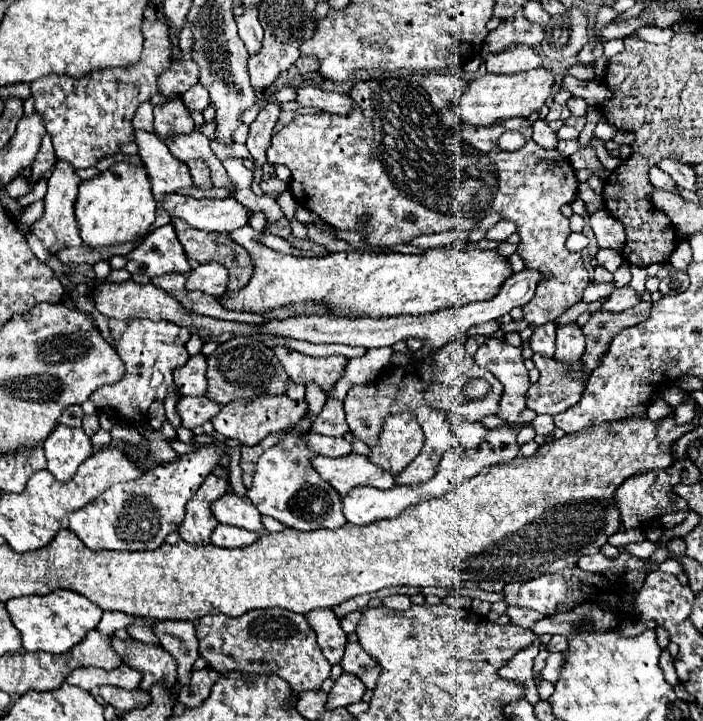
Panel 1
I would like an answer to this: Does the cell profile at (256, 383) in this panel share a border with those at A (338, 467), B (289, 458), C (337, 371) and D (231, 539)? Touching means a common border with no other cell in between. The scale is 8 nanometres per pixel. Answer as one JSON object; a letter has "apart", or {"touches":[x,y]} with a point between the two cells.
{"A":"apart","B":"apart","C":{"touches":[280,363]},"D":"apart"}

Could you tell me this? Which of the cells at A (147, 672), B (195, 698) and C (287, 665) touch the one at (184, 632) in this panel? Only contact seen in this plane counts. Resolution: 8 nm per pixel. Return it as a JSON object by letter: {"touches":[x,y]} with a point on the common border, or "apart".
{"A":{"touches":[173,659]},"B":{"touches":[189,680]},"C":{"touches":[196,638]}}

